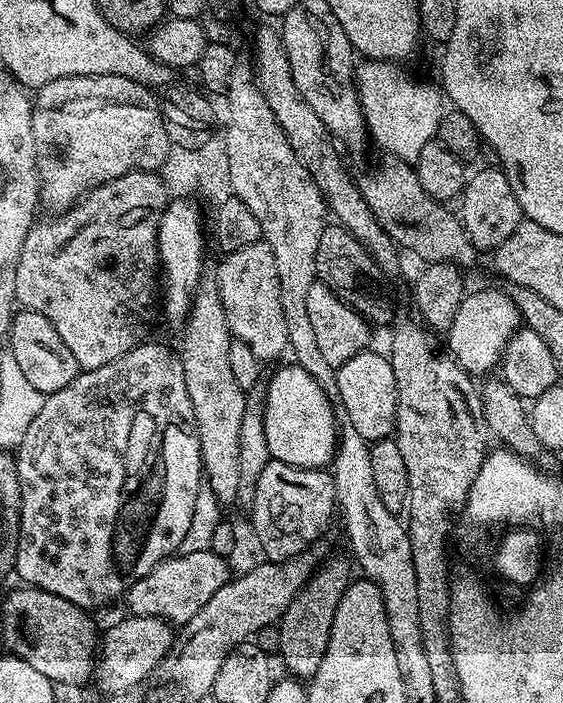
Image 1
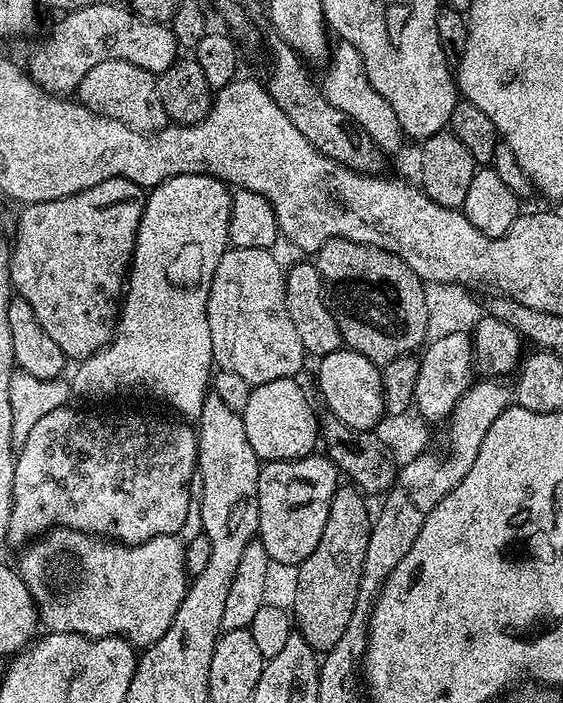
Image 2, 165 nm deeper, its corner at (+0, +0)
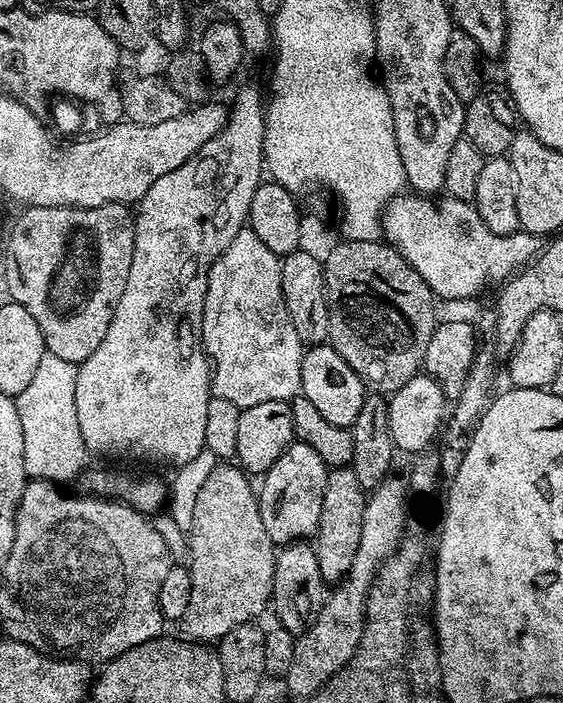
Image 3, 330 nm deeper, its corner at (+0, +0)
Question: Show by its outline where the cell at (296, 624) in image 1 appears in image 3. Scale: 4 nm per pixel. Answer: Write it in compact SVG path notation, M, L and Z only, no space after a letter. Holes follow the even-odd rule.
M336 466L326 478L326 494L322 494L322 518L314 533L314 547L318 554L318 568L326 582L339 582L354 566L354 554L358 554L358 542L362 542L362 522L366 514L368 496L358 474L351 466Z

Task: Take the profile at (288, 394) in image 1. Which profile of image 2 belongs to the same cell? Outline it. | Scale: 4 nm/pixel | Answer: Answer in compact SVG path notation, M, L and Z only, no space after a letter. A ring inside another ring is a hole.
M278 378L274 382L255 385L243 410L246 442L254 446L254 454L262 462L269 460L300 460L318 448L318 412L312 409L301 381Z

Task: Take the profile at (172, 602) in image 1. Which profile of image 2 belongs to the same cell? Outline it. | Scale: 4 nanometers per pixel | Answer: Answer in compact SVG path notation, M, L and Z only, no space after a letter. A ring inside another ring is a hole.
M55 527L50 529L49 532L45 532L43 536L31 541L21 552L24 553L20 556L20 564L18 563L19 574L26 582L32 600L36 603L39 623L43 627L45 624L45 629L48 632L82 634L83 636L90 636L94 640L103 636L122 636L134 646L153 644L158 642L158 638L162 638L162 634L166 634L166 630L170 630L170 622L174 622L174 614L178 614L178 606L182 606L182 598L188 592L190 583L190 577L184 565L184 544L176 536L158 536L141 544L121 544L111 538L105 538L90 532Z

